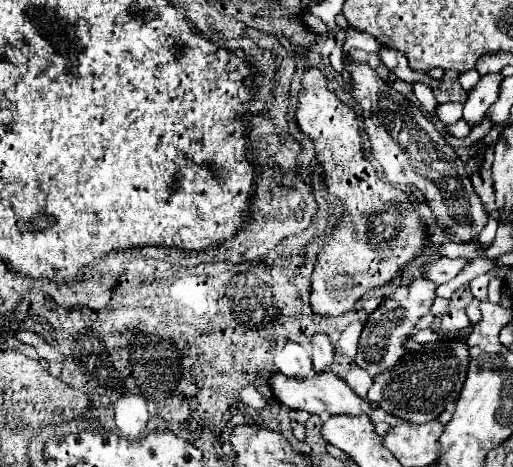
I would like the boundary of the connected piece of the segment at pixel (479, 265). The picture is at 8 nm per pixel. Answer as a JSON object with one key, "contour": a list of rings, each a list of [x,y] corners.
{"contour":[[[479,256],[470,259],[468,264],[459,273],[457,277],[449,281],[449,283],[441,285],[441,287],[437,289],[437,295],[441,295],[441,297],[447,297],[447,299],[449,299],[453,291],[456,291],[461,286],[469,285],[472,279],[481,274],[486,274],[488,271],[493,269],[494,266],[495,266],[494,258],[490,259]]]}

